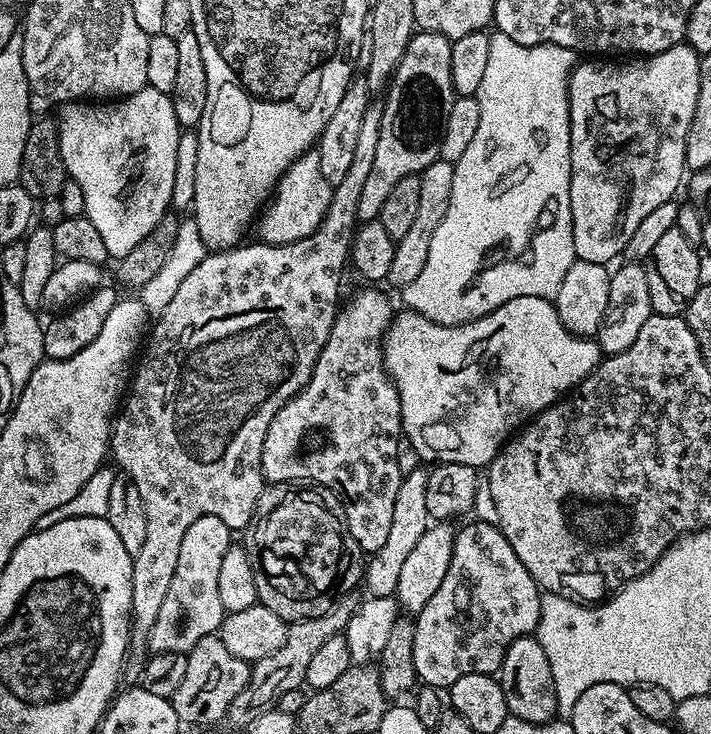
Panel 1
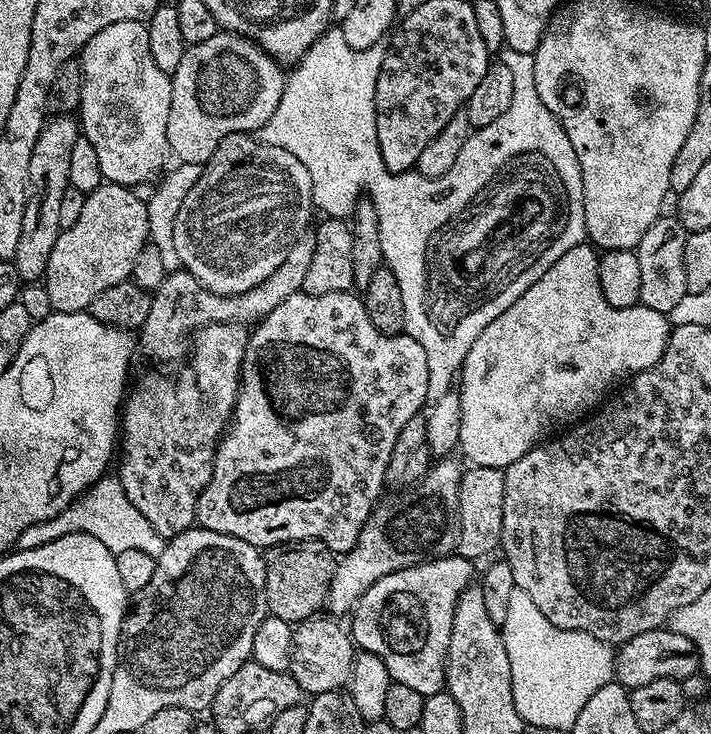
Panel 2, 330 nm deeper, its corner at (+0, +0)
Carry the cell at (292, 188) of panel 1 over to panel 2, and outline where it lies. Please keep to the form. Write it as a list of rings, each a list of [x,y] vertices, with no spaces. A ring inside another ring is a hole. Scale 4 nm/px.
[[[230,134],[222,138],[216,152],[207,164],[198,182],[182,199],[174,218],[173,236],[180,267],[190,273],[203,288],[219,296],[237,296],[246,290],[256,288],[278,266],[282,258],[290,254],[297,238],[309,227],[308,219],[314,213],[312,183],[310,174],[294,154],[282,150],[276,144],[268,146],[259,139],[244,134]]]

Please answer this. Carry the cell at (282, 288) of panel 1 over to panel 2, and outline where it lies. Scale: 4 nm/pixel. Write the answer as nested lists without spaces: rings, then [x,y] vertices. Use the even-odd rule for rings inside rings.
[[[240,322],[206,324],[195,329],[188,365],[173,380],[156,372],[142,377],[140,385],[133,392],[131,389],[123,405],[122,447],[118,452],[118,475],[122,490],[126,490],[126,498],[134,502],[134,507],[162,537],[171,538],[193,527],[198,498],[212,477],[216,449],[234,419],[236,399],[240,393],[240,371],[244,365],[249,335],[249,329]]]

